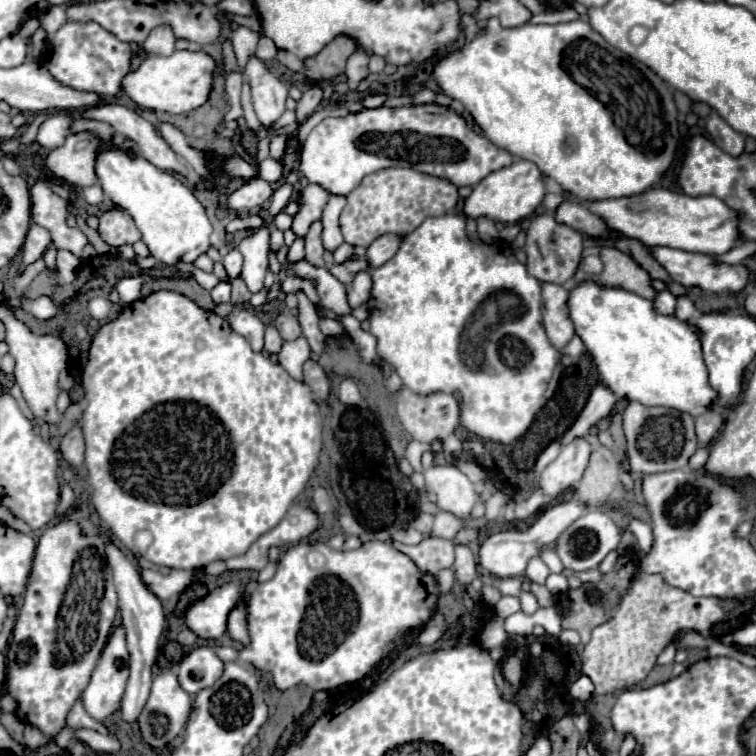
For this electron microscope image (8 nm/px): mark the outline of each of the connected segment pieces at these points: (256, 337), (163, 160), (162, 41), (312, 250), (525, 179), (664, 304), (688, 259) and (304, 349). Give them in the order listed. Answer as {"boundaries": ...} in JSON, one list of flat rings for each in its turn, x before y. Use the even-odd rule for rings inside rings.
{"boundaries":[[[236,308,228,316,228,322,230,322,234,332,238,332,240,336,244,336,250,342,254,352,264,350,264,330,266,330,266,326,262,324,262,320,256,314,252,314,246,308]],[[96,104,82,110,80,116,86,120,106,122,118,134,134,140,138,144,138,152,156,168,186,174,186,168,176,160,176,154,164,142,164,138,156,134,154,126,146,122,142,116,138,116,134,110,120,104]],[[158,26,158,28,154,28,154,32,150,32,150,36,146,38,146,42,142,44,142,50,146,54,170,56,176,50,174,44,176,44,176,40,174,40,174,34,170,32,170,28]],[[314,222,306,236,306,260,318,268,322,268,322,264,324,264,320,234,322,234,322,222]],[[518,158,514,160,512,166,496,170,490,176,486,176,480,184,476,184,476,188,466,198,462,210,464,210,464,216,474,220,484,216,492,222,514,224,528,218,536,210,536,206,542,202,544,194,546,194,546,186,542,182,542,172,538,172,538,166]],[[662,290,662,292,656,292,652,304,654,304,654,310,656,310,658,314,666,314,666,316,670,316,670,314,674,314,676,298,674,298,668,290]],[[654,246,654,248,648,248,648,250,654,256,654,260,662,268,666,268,666,272,672,276,672,280,680,282,686,288,694,288,696,286,702,292,714,292,714,294,720,294,720,292,740,292,740,290,744,290,744,286,748,284,748,278,750,278,750,270,744,264,730,266,730,264,718,262,716,256,710,256,710,254,674,250,674,248,668,248,668,246]],[[304,336,292,340,292,342,284,342,282,352,278,354,282,368,294,376,296,380,302,380,302,364,310,358,310,346,306,342]]]}

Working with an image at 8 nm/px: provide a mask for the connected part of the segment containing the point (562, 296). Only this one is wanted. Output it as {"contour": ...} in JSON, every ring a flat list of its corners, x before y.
{"contour":[[542,284,542,316,550,342,562,350,574,336,574,324,568,314,570,290,560,284]]}

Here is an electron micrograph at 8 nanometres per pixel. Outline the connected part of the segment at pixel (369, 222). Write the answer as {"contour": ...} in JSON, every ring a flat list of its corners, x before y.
{"contour":[[386,168,386,170,378,170,370,176,366,176,362,180,362,184,346,196,346,200,348,202,340,214,340,226,342,226,344,240,352,246,368,248,376,238,380,238,384,234,392,232,392,234,406,236,414,228,418,228,418,224,422,224,422,220,426,220,428,216,446,214,448,210,452,210,458,204,458,188,454,184,450,184,448,180,440,180,440,178,416,172,412,168]]}

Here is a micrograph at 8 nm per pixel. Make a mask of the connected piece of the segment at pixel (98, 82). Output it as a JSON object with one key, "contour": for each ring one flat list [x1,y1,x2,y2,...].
{"contour":[[64,24,54,36,48,38,48,50,42,66,68,88,80,92,96,92,100,96,114,96,122,88,124,76,130,72,132,50,116,36,110,36,102,26,90,24]]}

